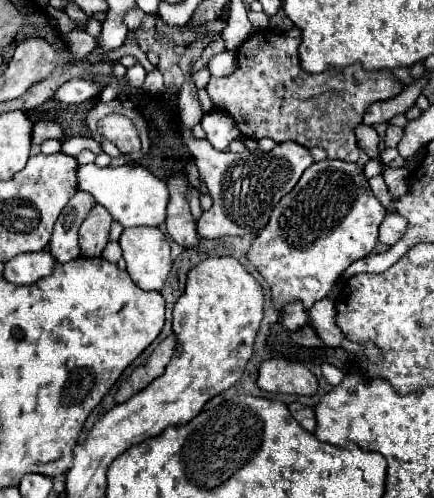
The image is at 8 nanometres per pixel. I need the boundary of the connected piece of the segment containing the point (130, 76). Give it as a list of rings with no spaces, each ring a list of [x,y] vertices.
[[[137,63],[134,66],[128,68],[127,74],[123,77],[125,84],[129,84],[133,87],[141,88],[146,77],[146,71],[144,67]]]

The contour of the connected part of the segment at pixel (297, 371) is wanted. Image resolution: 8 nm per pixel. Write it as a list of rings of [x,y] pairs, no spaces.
[[[285,358],[265,360],[259,368],[259,388],[267,392],[283,392],[283,394],[315,394],[317,392],[317,376],[311,374],[301,362],[291,362]]]

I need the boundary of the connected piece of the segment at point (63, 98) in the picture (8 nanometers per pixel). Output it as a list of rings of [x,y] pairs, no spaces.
[[[69,80],[65,82],[59,90],[55,90],[53,100],[63,102],[63,104],[81,104],[85,100],[91,100],[93,96],[97,96],[101,92],[99,84],[93,84],[89,80]]]

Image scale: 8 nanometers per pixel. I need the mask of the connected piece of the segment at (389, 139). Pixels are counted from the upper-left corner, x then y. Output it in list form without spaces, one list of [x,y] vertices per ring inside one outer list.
[[[389,124],[387,132],[385,132],[385,144],[391,146],[391,148],[397,148],[397,144],[401,142],[401,138],[403,138],[403,128]]]

